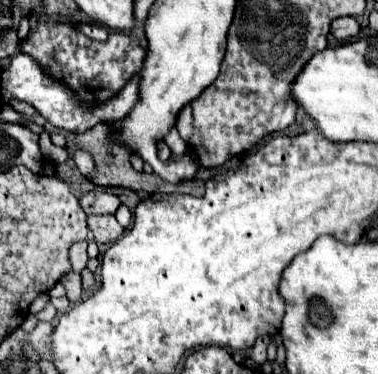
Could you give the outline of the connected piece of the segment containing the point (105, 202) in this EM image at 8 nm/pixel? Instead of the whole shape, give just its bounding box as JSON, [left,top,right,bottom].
[80,192,120,216]

